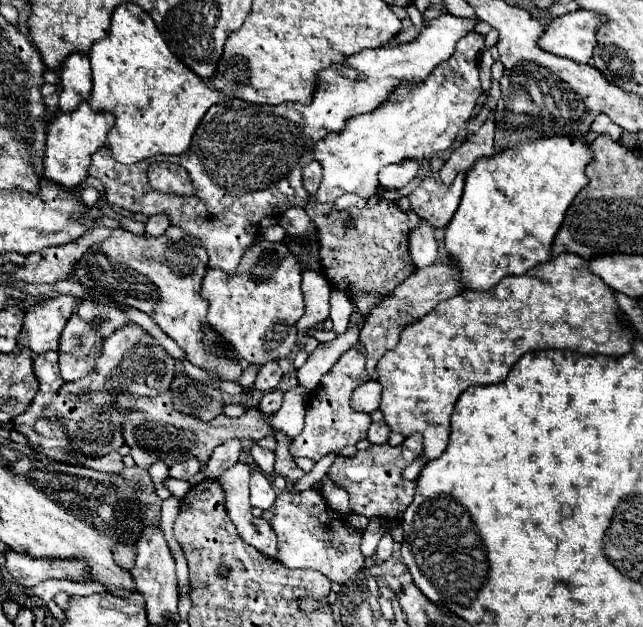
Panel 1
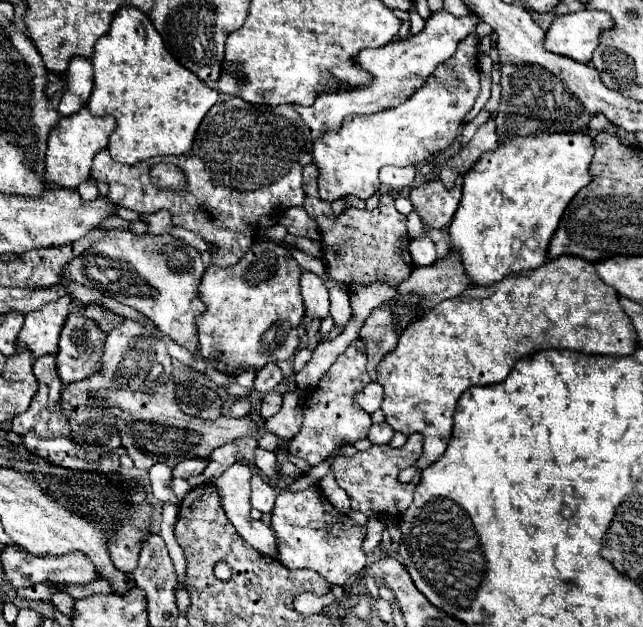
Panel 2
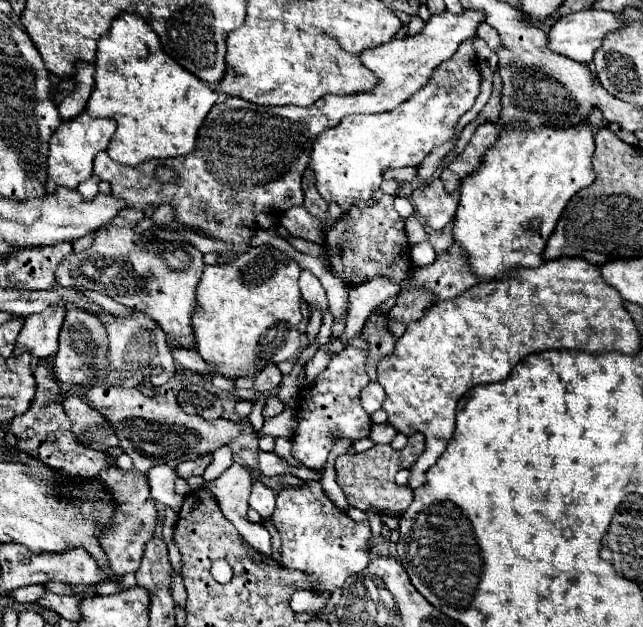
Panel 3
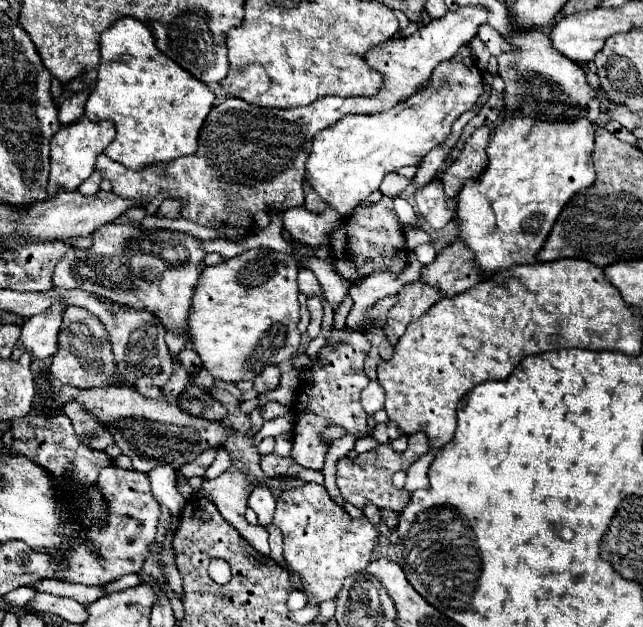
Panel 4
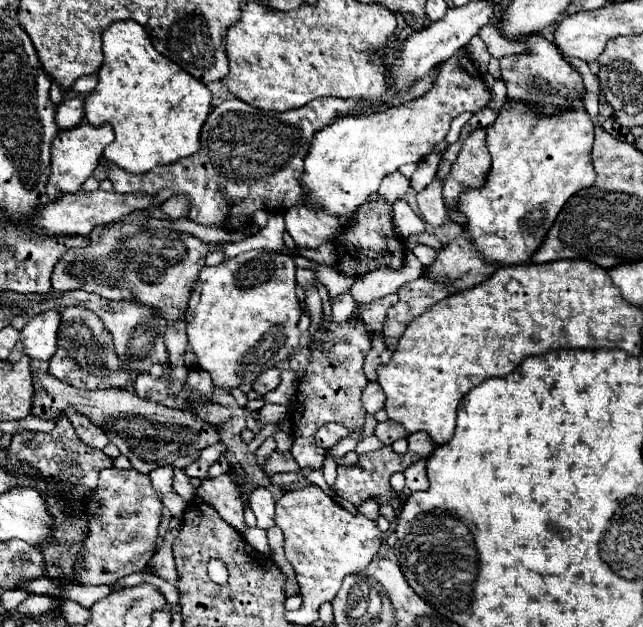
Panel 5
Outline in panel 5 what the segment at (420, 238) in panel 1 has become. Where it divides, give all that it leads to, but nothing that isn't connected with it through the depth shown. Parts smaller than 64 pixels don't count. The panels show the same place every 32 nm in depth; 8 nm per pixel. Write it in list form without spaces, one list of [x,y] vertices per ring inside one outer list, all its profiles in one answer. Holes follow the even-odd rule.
[[[416,246],[416,248],[412,250],[412,254],[414,254],[424,266],[428,266],[428,264],[432,264],[432,260],[436,260],[436,250],[434,250],[432,246]]]

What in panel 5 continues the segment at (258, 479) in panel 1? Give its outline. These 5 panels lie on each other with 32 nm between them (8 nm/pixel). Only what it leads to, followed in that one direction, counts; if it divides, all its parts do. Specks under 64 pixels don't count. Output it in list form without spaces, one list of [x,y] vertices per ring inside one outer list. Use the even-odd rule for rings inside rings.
[[[256,488],[248,498],[248,506],[254,510],[260,528],[274,526],[274,498],[268,488]]]

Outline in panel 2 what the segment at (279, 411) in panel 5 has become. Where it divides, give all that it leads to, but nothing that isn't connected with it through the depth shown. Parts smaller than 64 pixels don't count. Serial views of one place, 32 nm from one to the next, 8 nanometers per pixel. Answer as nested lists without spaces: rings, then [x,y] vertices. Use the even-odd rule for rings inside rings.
[[[270,392],[270,394],[266,394],[264,400],[262,400],[260,414],[262,414],[264,418],[270,418],[270,416],[274,416],[274,414],[280,410],[280,406],[282,406],[282,394],[280,394],[280,392]]]

